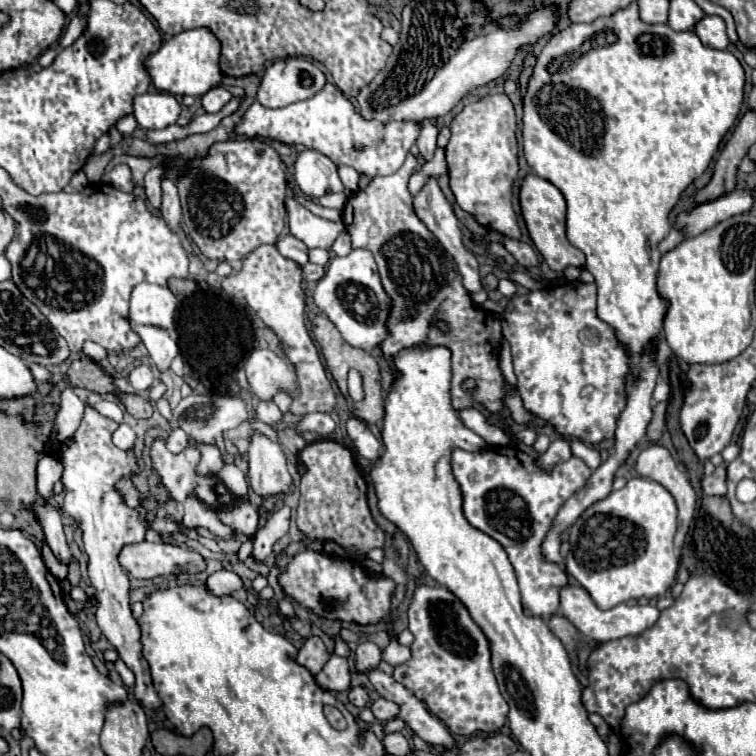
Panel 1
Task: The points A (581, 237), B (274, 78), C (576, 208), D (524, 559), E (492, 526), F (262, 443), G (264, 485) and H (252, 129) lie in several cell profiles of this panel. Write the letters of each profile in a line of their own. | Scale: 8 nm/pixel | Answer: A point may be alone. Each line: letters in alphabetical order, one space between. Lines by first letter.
A C
B
D E
F G
H

